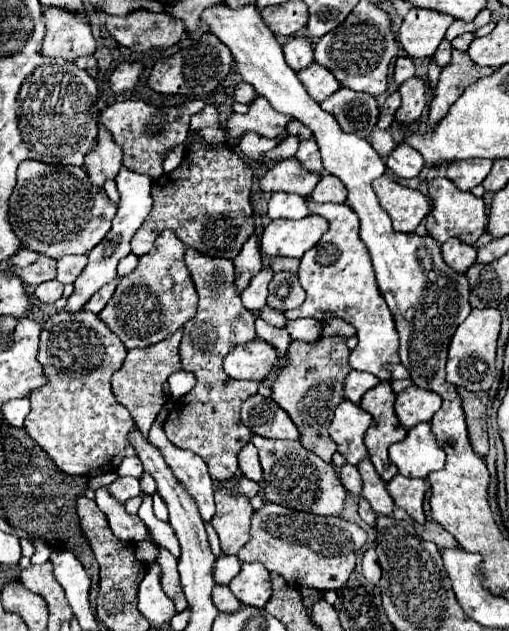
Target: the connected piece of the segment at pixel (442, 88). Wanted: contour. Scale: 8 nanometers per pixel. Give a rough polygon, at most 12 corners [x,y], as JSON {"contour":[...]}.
{"contour":[[453,50],[429,104],[429,126],[447,114],[469,84],[493,70]]}

